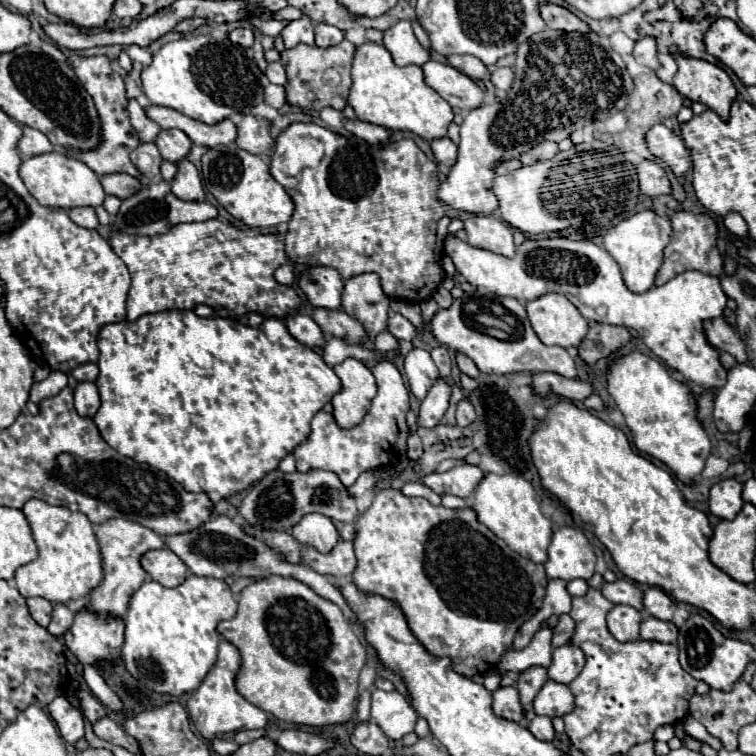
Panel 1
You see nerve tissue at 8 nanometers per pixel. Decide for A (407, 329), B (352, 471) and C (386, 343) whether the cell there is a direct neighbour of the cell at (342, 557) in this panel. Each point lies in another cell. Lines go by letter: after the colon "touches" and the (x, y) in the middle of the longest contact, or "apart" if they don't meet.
A: apart
B: apart
C: apart

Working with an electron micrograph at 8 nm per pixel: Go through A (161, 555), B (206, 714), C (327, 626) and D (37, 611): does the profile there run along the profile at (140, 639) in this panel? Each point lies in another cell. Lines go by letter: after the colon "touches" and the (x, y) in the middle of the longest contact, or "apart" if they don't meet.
A: touches (168, 587)
B: touches (209, 669)
C: touches (226, 619)
D: apart

